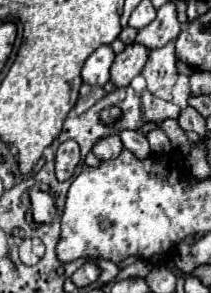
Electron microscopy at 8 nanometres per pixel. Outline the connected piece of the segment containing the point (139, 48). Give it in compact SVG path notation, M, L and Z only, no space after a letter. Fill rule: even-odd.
M132 44L126 46L124 52L120 52L110 68L110 80L114 82L116 88L128 86L134 76L138 76L148 62L148 48L142 44Z

